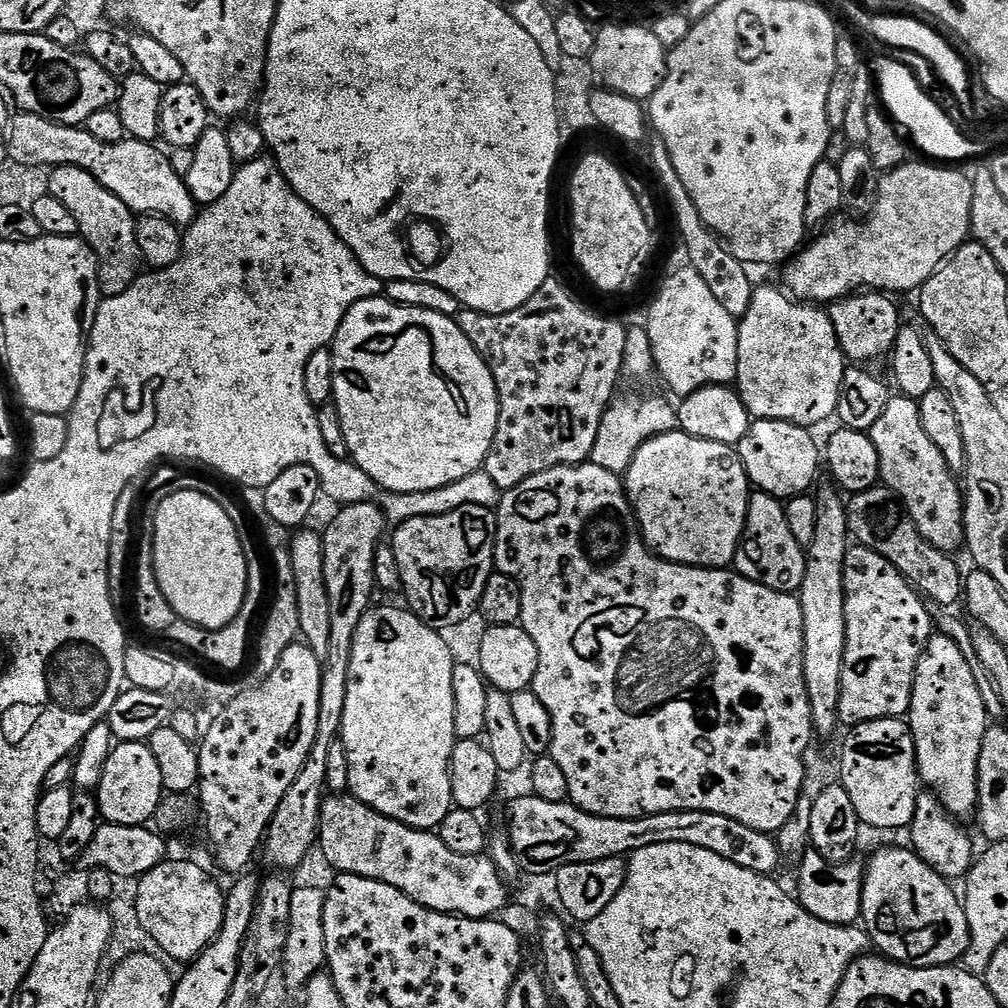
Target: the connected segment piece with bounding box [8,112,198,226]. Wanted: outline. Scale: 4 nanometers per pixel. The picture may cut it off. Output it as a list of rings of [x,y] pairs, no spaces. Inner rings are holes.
[[[20,112],[13,115],[8,129],[8,159],[13,160],[14,163],[45,170],[51,170],[58,166],[78,166],[82,170],[94,174],[94,178],[98,178],[98,182],[102,182],[102,186],[106,186],[106,190],[110,190],[110,194],[122,198],[122,202],[132,213],[140,216],[161,216],[169,220],[171,224],[187,226],[198,215],[197,202],[190,194],[187,179],[174,174],[174,166],[170,166],[168,156],[165,153],[160,153],[155,148],[156,146],[155,143],[147,140],[131,138],[107,144],[98,138],[94,138],[94,134],[90,134],[87,127],[71,128],[29,112]]]

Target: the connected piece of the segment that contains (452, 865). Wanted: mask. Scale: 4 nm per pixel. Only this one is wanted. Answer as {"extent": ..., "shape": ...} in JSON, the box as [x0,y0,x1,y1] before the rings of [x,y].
{"extent":[318,794,510,920],"shape":[[[351,794],[325,795],[324,805],[320,808],[318,848],[325,854],[326,862],[336,868],[337,873],[386,882],[386,886],[394,886],[402,890],[402,894],[406,894],[423,908],[435,912],[487,920],[495,917],[510,903],[508,892],[504,889],[505,881],[494,866],[491,856],[454,854],[454,850],[450,850],[450,846],[446,846],[446,842],[442,842],[435,831],[411,828],[402,822],[391,820],[381,812],[375,812],[369,804],[364,804]]]}

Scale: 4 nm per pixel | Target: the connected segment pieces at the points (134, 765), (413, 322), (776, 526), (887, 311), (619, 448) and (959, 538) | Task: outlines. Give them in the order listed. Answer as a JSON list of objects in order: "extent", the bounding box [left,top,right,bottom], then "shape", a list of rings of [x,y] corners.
[{"extent":[98,741,166,826],"shape":[[[141,741],[117,743],[106,759],[98,789],[100,815],[109,824],[122,826],[144,826],[155,816],[160,800],[166,795],[162,786],[162,774],[154,754]]]},{"extent":[330,295,500,494],"shape":[[[383,295],[370,297],[358,301],[342,318],[342,326],[338,327],[338,334],[331,342],[330,351],[334,358],[332,400],[342,418],[342,434],[346,434],[348,455],[351,463],[357,464],[374,481],[377,489],[402,494],[438,490],[438,486],[450,486],[450,482],[458,482],[458,478],[466,478],[466,474],[474,474],[483,469],[484,460],[490,454],[490,446],[494,442],[494,434],[498,430],[500,399],[496,383],[486,362],[478,354],[478,350],[474,350],[470,338],[466,338],[466,334],[462,334],[459,323],[453,317],[443,316],[434,310],[407,308]]]},{"extent":[734,490,805,593],"shape":[[[759,490],[753,491],[748,497],[748,521],[744,523],[744,535],[740,542],[740,549],[736,551],[734,561],[735,571],[748,580],[758,582],[775,592],[799,593],[804,577],[805,549],[798,546],[794,534],[790,534],[790,525],[786,522],[784,504],[777,500],[775,496],[766,494]]]},{"extent":[827,290,902,366],"shape":[[[861,290],[853,295],[844,297],[843,300],[837,300],[835,304],[827,309],[827,314],[834,322],[836,337],[840,340],[840,348],[844,351],[845,357],[849,361],[855,362],[860,366],[871,365],[871,360],[880,360],[889,355],[898,338],[902,321],[900,321],[900,312],[896,309],[896,304],[891,295],[875,290]]]},{"extent":[589,392,679,475],"shape":[[[632,392],[613,399],[607,411],[604,412],[599,424],[598,437],[595,439],[594,450],[589,459],[591,463],[610,470],[616,475],[627,472],[634,454],[649,440],[659,433],[675,431],[679,425],[679,413],[674,404],[670,404],[664,397],[656,394]]]},{"extent":[870,395,964,554],"shape":[[[893,395],[886,402],[882,418],[874,422],[870,435],[878,450],[883,487],[889,488],[904,503],[908,516],[926,542],[949,554],[956,554],[959,548],[961,551],[964,544],[962,488],[956,485],[957,477],[946,458],[942,458],[942,450],[938,450],[926,430],[922,430],[919,403],[908,396]]]}]

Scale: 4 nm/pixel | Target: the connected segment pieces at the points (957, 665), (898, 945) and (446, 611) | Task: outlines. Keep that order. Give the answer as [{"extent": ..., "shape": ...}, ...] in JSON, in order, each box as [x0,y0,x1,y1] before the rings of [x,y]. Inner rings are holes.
[{"extent":[906,634,990,822],"shape":[[[941,634],[929,640],[916,667],[912,701],[908,707],[906,723],[912,729],[916,747],[916,770],[923,787],[935,792],[950,815],[958,821],[968,822],[978,812],[978,754],[982,754],[982,738],[990,727],[983,696],[975,682],[974,673],[957,642]]]},{"extent":[862,847,968,968],"shape":[[[911,847],[904,848],[884,848],[881,852],[876,852],[872,856],[872,861],[867,861],[866,871],[864,873],[864,893],[862,894],[862,924],[866,929],[871,943],[876,944],[881,953],[890,960],[895,960],[898,964],[911,964],[913,968],[943,968],[952,966],[963,957],[964,951],[968,948],[968,914],[965,905],[962,903],[961,897],[958,895],[951,883],[945,880],[943,876],[939,876],[934,870],[930,870],[930,866],[926,866],[926,862],[922,862],[922,858],[912,851]]]},{"extent":[390,506,496,630],"shape":[[[462,506],[450,514],[410,518],[395,529],[390,545],[401,571],[407,607],[439,630],[477,611],[496,563],[496,514],[491,508]]]}]

